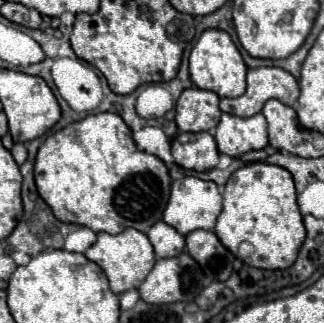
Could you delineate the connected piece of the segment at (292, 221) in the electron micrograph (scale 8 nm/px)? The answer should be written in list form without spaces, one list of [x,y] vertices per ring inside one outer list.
[[[252,162],[242,166],[230,176],[222,196],[224,196],[224,206],[214,228],[220,242],[234,256],[239,256],[242,262],[254,268],[264,268],[264,270],[290,268],[306,238],[302,214],[296,204],[292,174],[282,166]]]

